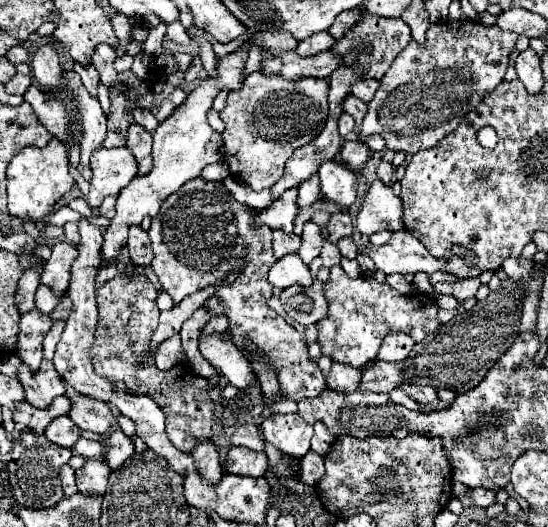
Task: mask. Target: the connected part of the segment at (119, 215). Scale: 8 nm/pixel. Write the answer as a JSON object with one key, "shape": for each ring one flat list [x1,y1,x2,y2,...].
{"shape":[[242,46,236,52,230,52,222,58,218,58,216,64,216,74,208,76,198,84,196,90,192,90,186,100,164,120,158,124,154,136,154,146,152,146,152,170,146,176,136,176,126,190,118,194,116,200,116,216,112,218,106,236,104,236,104,246,102,246,102,260,116,260,120,250,126,246,128,238,128,228,130,224,140,226,140,222,146,216,154,216,160,210,160,204,174,194,182,184,186,184,192,178,198,178,204,170,204,166,214,164,224,158,224,140,222,136,208,124,206,114,212,108,214,98,222,90,240,90,244,84,244,66,248,58,248,48]]}

